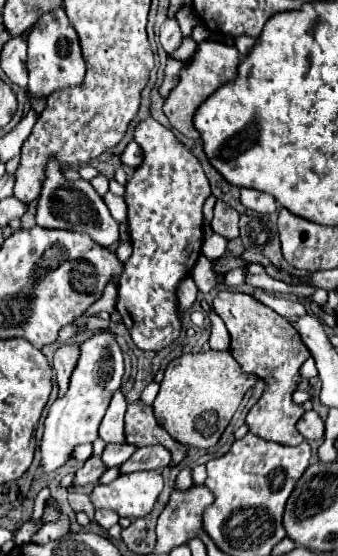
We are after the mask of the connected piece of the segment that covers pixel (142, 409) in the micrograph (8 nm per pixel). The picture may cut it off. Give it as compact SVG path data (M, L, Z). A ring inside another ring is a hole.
M142 400L128 404L126 416L124 416L124 438L126 438L126 444L138 446L138 448L148 444L162 444L172 454L172 460L168 464L170 468L182 464L188 452L184 444L170 438L170 434L156 422L152 406L144 404Z

